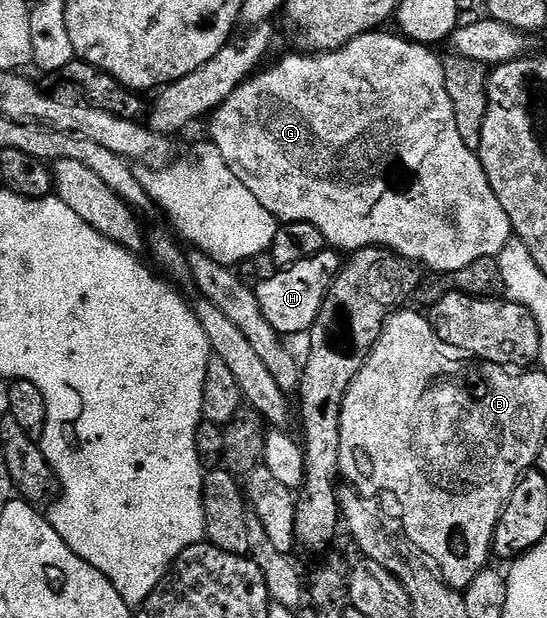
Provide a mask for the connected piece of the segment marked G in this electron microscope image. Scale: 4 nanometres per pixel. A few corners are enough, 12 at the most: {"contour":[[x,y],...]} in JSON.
{"contour":[[373,31],[210,114],[277,222],[436,275],[512,224],[443,60]]}

